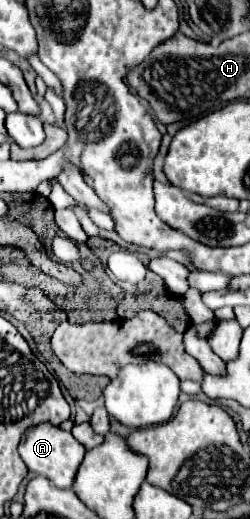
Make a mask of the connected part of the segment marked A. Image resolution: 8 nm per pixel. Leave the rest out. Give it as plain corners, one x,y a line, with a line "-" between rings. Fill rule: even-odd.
38,424
28,428
20,440
18,450
30,472
46,476
58,488
72,488
76,470
82,464
84,452
86,452
86,448
72,436
72,432
64,432
52,424

